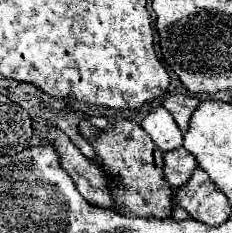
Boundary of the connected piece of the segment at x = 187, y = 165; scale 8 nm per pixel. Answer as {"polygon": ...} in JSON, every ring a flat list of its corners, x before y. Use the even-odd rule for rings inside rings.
{"polygon":[[176,148,164,154,164,174,174,188,184,186,190,180,194,168,198,168,198,160,186,148]]}

